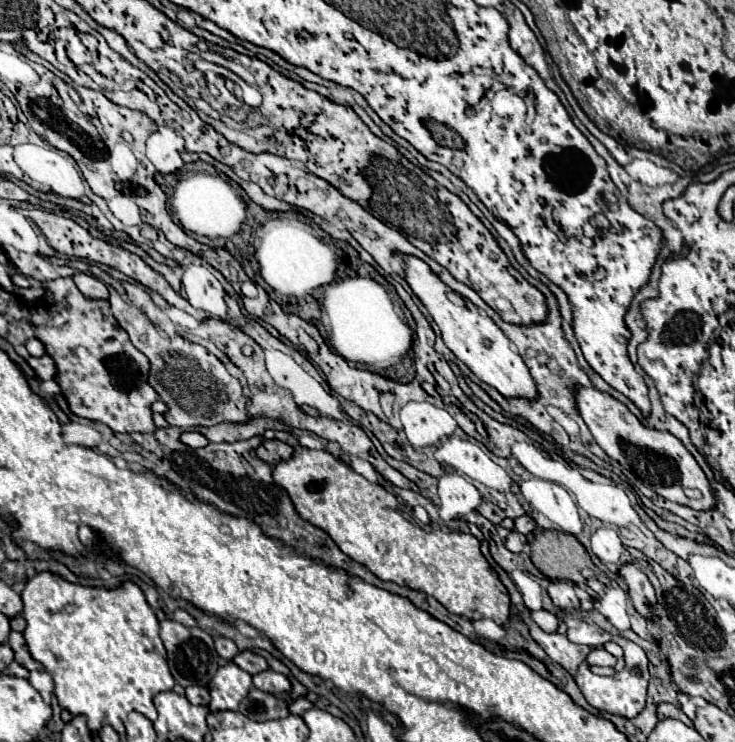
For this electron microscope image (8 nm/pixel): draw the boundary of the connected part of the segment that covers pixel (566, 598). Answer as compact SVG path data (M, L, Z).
M552 581L548 587L548 595L552 603L560 609L578 609L580 601L574 591L574 583L570 581Z

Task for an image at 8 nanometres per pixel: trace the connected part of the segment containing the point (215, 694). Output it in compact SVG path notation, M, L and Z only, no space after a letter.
M232 661L218 669L210 681L210 711L238 711L240 701L248 695L252 687L252 675L238 669Z

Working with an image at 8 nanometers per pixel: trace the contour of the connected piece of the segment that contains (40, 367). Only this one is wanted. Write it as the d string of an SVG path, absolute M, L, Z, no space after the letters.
M50 355L28 357L28 363L42 381L48 381L48 379L52 379L56 375L56 363L54 363L54 359Z

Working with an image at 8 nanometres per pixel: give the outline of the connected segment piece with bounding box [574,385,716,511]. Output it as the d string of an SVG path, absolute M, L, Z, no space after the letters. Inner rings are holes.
M574 385L574 397L578 413L588 425L594 441L604 449L604 453L610 459L618 461L624 469L632 471L646 487L650 487L668 501L702 511L714 507L716 499L710 489L710 483L680 439L676 439L668 431L644 427L624 403L596 387Z

